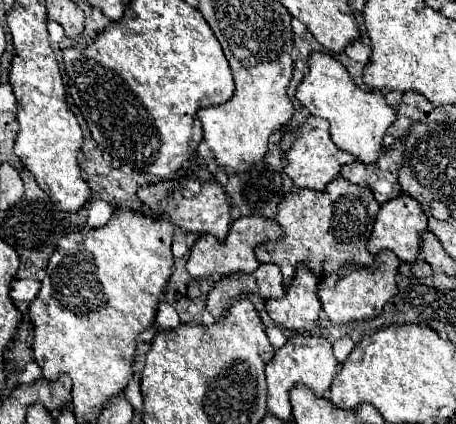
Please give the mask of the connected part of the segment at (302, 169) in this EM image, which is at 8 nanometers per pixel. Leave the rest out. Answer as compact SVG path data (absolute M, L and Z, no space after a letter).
M310 116L304 124L300 124L294 130L286 130L284 136L284 152L282 152L282 164L286 174L294 180L296 188L310 188L310 190L324 190L328 182L338 178L340 166L354 162L356 158L348 152L342 152L334 146L330 132L328 132L328 122L324 118Z

